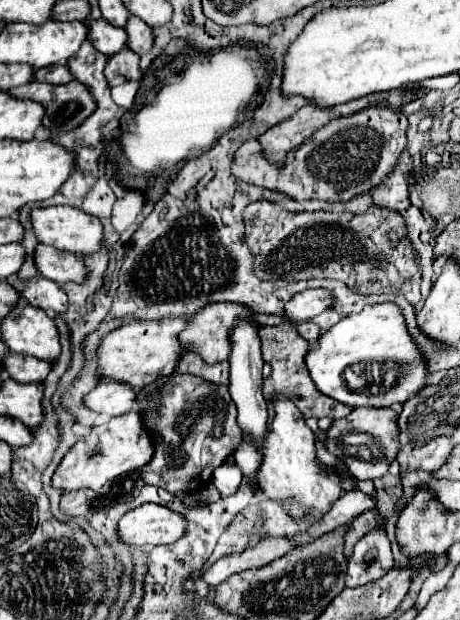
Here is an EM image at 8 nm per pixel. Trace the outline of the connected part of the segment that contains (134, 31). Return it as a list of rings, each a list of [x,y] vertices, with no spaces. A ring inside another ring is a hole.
[[[130,16],[126,24],[126,32],[128,32],[128,48],[134,50],[138,56],[144,56],[152,50],[152,44],[154,44],[152,28],[144,24],[140,18]]]

